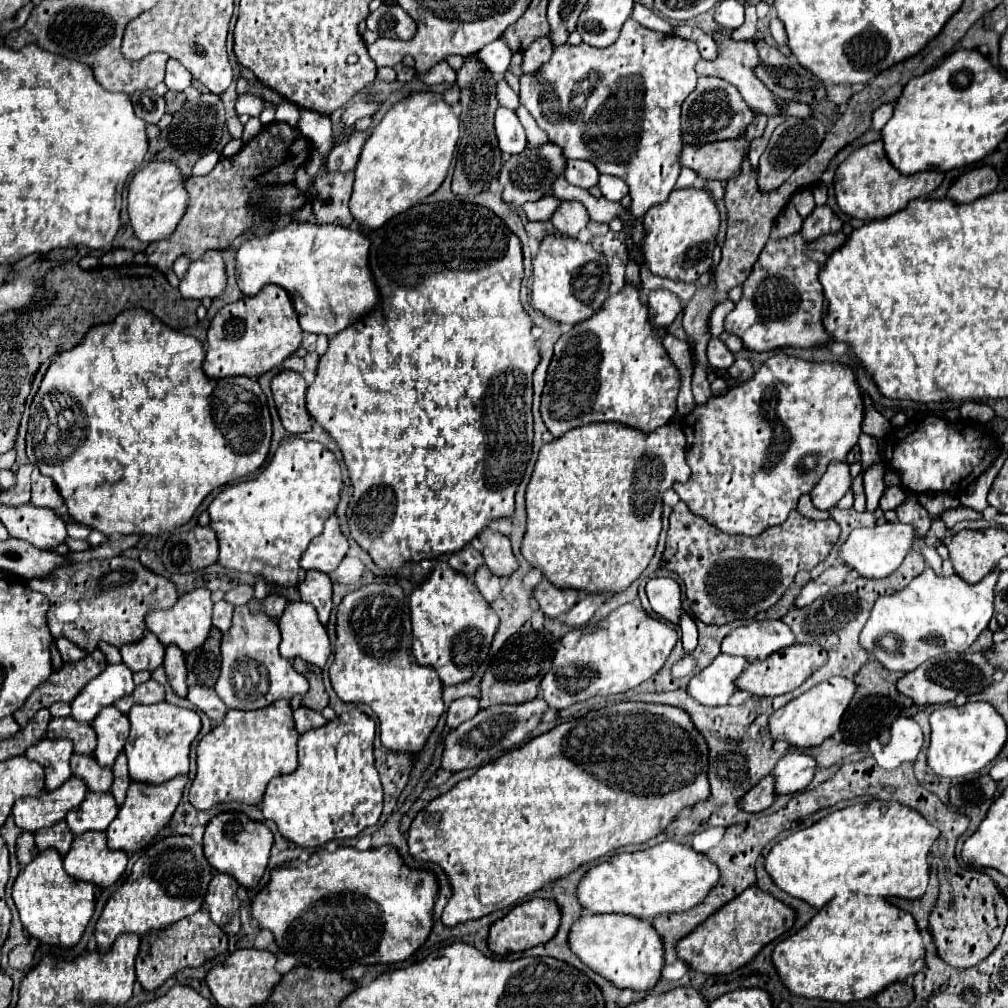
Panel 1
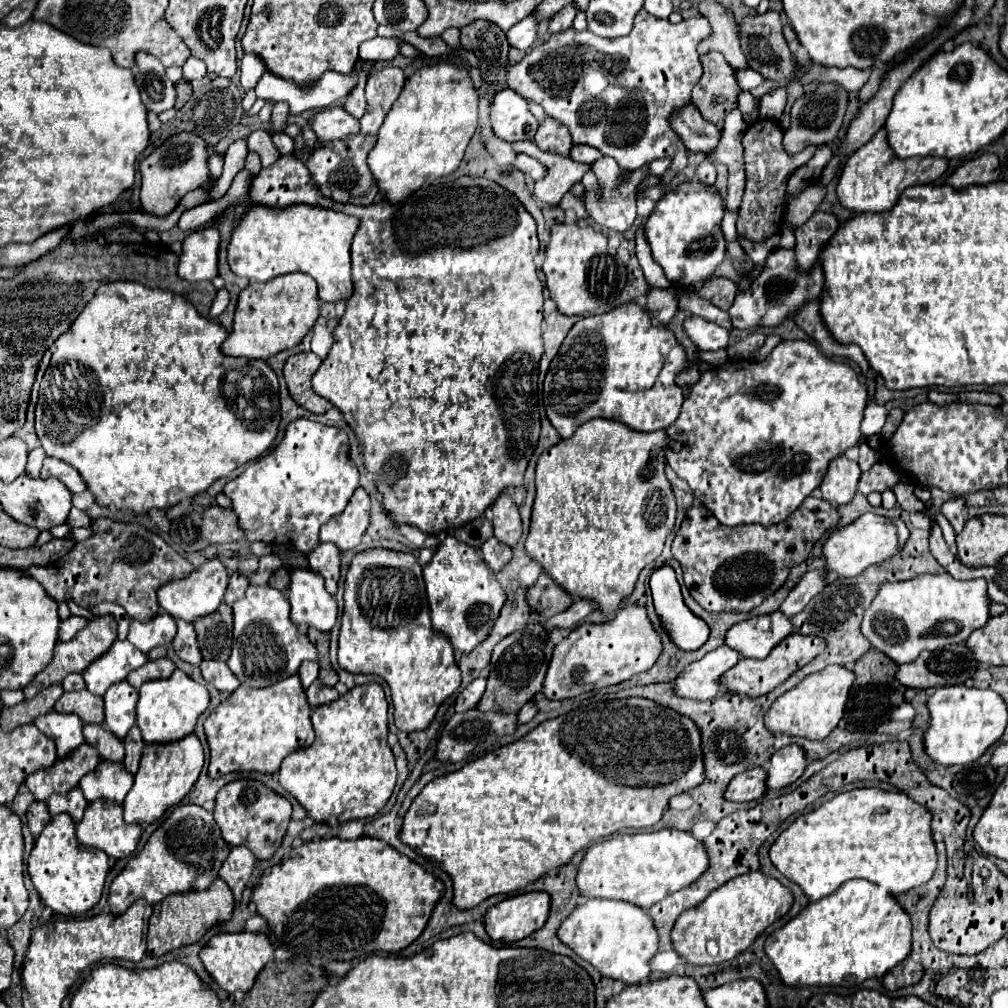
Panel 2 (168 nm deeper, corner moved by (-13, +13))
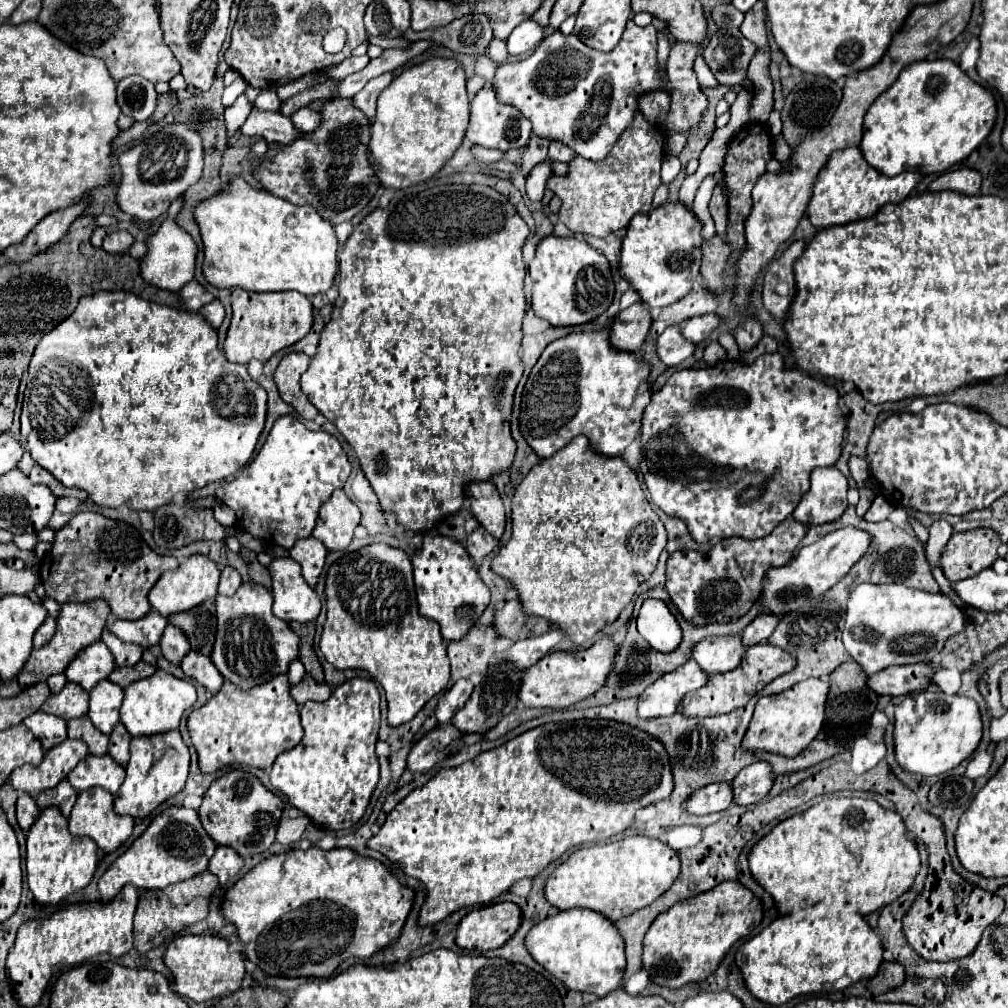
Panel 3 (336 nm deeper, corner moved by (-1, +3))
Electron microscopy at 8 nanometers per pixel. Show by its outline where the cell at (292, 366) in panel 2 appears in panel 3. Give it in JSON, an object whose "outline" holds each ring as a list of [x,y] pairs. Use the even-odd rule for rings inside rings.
{"outline":[[[304,353],[284,355],[284,359],[280,361],[280,365],[274,373],[274,381],[278,385],[280,397],[288,405],[292,405],[300,417],[314,419],[318,415],[318,409],[306,399],[306,395],[300,389],[300,377],[308,369],[308,363],[310,363],[310,357]]]}

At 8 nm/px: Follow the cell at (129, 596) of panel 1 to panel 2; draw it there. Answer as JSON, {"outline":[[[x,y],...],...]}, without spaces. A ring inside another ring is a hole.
{"outline":[[[100,517],[92,521],[92,527],[96,529],[96,535],[86,541],[78,541],[76,547],[56,563],[24,571],[40,581],[46,593],[58,603],[74,601],[88,609],[102,601],[114,601],[126,609],[130,619],[146,623],[160,611],[156,601],[160,585],[180,581],[194,571],[192,563],[166,545],[162,537],[140,525],[126,525]]]}

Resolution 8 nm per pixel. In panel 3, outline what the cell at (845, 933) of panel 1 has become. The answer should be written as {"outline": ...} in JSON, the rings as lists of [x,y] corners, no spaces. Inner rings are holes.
{"outline":[[[822,899],[804,911],[776,917],[758,935],[742,943],[734,955],[746,989],[760,1001],[784,1005],[806,993],[840,991],[876,975],[882,963],[880,935],[850,905]]]}

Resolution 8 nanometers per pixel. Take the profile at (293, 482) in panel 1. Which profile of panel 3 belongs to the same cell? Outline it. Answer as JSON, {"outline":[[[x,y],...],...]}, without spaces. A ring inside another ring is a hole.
{"outline":[[[282,415],[276,419],[266,443],[262,445],[254,461],[250,461],[244,469],[248,469],[248,473],[242,473],[230,483],[224,483],[222,487],[216,489],[216,499],[220,499],[224,505],[236,511],[238,525],[244,531],[260,539],[272,539],[278,535],[278,545],[288,549],[294,545],[296,539],[304,539],[312,535],[320,505],[328,501],[334,489],[344,487],[350,475],[350,463],[338,439],[326,431],[306,429],[294,415]]]}

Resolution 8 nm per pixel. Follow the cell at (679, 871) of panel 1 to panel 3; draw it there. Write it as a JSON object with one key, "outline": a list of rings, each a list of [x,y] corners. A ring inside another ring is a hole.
{"outline":[[[624,837],[606,845],[590,845],[576,849],[560,863],[544,885],[548,903],[556,909],[586,907],[602,913],[610,921],[618,921],[658,899],[680,875],[680,859],[666,843],[650,837]]]}

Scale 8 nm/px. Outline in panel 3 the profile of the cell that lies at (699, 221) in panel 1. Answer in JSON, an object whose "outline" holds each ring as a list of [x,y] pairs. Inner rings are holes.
{"outline":[[[664,203],[648,213],[632,217],[632,223],[622,239],[618,269],[630,287],[640,295],[642,303],[660,309],[688,295],[692,283],[698,281],[702,259],[700,247],[700,221],[694,217],[692,209],[682,203]]]}

